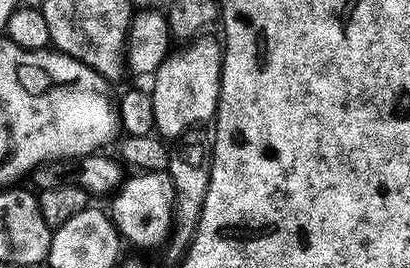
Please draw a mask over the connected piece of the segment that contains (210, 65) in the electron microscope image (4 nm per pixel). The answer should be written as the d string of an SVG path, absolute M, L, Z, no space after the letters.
M201 34L199 37L196 37L196 38L201 37L201 39L196 39L193 41L193 43L186 44L185 47L178 48L179 46L177 46L175 49L169 50L168 55L162 61L162 65L156 71L154 78L151 80L151 83L152 82L153 83L152 83L152 87L150 86L150 94L151 94L152 100L154 101L154 121L156 122L156 131L159 132L159 134L163 136L165 140L168 140L168 141L175 140L177 137L183 135L185 131L195 128L197 125L204 125L200 123L206 122L207 119L209 122L209 120L211 120L213 116L215 116L216 103L220 99L220 71L224 67L224 57L222 54L222 43L219 38L211 39L210 36L208 35L203 36L203 35L204 34Z

